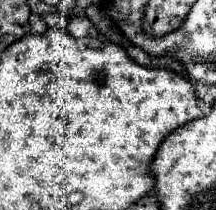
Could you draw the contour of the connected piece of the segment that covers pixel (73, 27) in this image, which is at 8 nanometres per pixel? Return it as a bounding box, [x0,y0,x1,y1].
[68,17,98,37]

